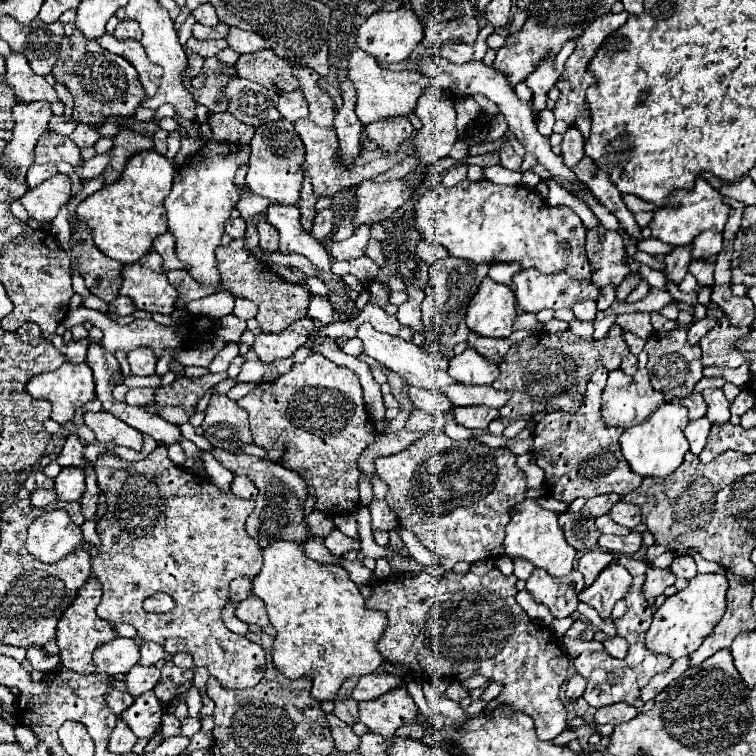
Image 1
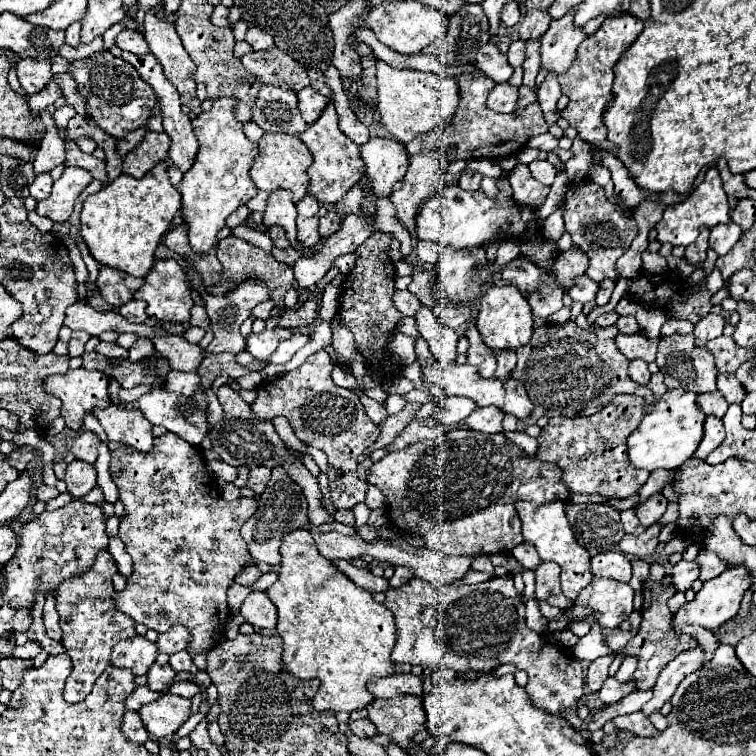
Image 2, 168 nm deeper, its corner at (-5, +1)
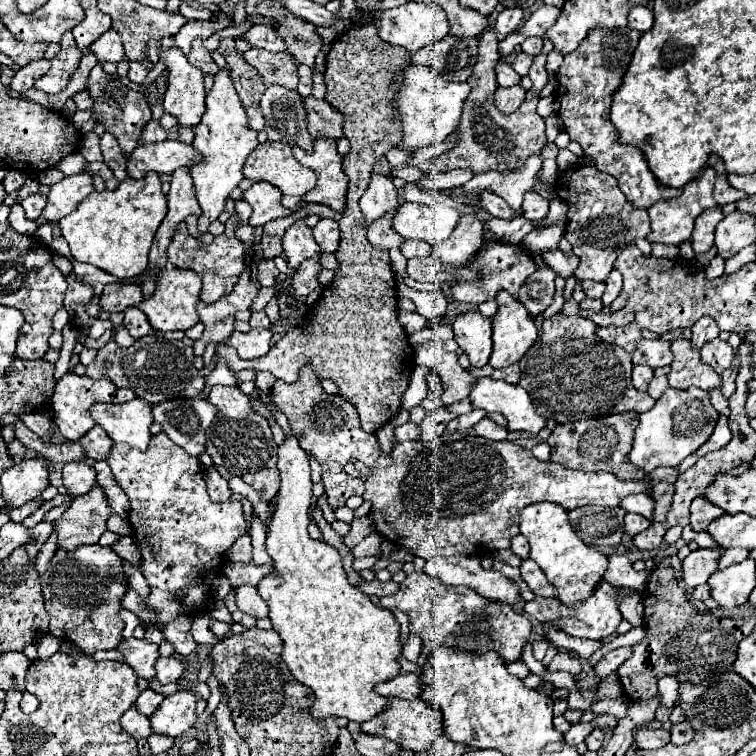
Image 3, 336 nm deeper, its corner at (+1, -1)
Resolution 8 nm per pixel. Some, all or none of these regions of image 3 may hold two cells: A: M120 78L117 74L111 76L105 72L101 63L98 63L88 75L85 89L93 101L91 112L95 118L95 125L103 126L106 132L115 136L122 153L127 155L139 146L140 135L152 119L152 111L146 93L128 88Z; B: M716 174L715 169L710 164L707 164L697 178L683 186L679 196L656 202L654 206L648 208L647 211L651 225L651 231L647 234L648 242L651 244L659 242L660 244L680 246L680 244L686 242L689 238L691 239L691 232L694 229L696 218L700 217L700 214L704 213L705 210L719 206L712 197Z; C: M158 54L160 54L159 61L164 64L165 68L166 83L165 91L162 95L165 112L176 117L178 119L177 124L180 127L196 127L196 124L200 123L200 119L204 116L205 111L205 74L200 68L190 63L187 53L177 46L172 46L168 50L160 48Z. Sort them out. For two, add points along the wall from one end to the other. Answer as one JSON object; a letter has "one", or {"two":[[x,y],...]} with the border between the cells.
{"A":"one","B":"one","C":"one"}

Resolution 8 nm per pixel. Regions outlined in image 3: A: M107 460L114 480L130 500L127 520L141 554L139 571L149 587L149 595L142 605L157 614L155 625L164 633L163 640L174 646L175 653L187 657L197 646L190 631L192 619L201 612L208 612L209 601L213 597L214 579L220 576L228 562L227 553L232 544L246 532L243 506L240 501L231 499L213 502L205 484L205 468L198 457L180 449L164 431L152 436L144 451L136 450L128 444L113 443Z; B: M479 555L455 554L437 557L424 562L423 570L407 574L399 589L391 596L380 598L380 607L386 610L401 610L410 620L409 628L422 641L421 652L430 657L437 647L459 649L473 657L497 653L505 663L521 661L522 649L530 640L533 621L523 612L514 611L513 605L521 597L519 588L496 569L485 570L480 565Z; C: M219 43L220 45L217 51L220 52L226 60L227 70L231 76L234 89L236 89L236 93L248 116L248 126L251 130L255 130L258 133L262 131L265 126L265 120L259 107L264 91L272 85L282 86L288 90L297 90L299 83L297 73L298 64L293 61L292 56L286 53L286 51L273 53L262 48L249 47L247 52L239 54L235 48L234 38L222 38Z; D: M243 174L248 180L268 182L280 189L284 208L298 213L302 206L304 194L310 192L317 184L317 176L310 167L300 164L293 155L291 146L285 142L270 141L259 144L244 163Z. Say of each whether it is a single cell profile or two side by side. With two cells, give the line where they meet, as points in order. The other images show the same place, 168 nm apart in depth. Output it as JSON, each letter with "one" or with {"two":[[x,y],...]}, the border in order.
{"A":{"two":[[192,617],[179,616],[170,621],[162,630]]},"B":{"two":[[422,570],[445,585],[464,585],[486,597],[503,600],[512,605]]},"C":{"two":[[242,54],[241,56],[257,72],[266,87]]},"D":"one"}

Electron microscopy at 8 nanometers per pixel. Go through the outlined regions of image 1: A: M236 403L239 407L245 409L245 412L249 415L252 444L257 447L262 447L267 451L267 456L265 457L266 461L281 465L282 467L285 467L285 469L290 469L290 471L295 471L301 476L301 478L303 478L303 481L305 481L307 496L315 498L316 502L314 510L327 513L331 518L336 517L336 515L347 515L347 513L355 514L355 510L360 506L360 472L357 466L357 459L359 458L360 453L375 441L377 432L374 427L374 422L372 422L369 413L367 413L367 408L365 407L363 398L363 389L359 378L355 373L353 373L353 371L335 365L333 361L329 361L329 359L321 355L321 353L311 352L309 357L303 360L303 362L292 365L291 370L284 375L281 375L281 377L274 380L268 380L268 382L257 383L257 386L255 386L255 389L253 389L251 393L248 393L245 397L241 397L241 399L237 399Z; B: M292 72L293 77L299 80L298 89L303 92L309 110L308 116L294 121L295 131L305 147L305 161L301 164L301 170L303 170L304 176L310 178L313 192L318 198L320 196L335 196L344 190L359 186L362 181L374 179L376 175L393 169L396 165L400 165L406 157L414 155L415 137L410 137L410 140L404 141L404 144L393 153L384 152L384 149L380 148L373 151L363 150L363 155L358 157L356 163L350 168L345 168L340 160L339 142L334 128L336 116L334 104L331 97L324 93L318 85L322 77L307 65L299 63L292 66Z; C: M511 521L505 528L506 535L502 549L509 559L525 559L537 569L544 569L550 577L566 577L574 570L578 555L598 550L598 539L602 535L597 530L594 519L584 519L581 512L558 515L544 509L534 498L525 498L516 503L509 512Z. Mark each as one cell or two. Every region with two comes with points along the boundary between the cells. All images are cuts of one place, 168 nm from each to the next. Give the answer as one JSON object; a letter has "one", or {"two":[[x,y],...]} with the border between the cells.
{"A":"one","B":"one","C":{"two":[[559,515],[557,522],[560,531],[577,555]]}}

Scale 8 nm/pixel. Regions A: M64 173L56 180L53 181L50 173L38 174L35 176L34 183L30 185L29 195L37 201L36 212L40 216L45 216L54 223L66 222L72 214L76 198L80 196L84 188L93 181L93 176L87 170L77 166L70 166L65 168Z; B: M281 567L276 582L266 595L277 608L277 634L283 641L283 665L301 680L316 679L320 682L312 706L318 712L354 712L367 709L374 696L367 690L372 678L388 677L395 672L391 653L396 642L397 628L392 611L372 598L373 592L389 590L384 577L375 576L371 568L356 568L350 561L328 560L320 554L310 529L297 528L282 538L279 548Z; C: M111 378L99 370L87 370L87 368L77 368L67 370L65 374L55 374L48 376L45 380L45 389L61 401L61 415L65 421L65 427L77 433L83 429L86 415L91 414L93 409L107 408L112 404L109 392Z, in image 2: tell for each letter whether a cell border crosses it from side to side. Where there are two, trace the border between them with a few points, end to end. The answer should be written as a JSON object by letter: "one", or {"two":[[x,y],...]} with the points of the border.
{"A":{"two":[[53,181],[49,195],[37,202]]},"B":{"two":[[333,561],[346,576],[371,593]]},"C":"one"}

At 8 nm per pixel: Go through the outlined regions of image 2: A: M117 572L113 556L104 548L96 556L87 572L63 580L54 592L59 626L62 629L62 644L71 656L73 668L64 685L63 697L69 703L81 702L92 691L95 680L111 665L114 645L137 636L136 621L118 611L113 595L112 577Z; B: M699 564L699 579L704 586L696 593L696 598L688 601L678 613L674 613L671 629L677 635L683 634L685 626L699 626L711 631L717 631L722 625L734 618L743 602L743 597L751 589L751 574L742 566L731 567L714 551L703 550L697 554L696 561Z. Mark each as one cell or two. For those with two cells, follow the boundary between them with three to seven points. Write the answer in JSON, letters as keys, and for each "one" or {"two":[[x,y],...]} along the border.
{"A":"one","B":{"two":[[730,566],[718,575],[703,582]]}}

